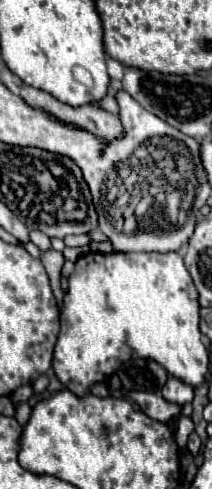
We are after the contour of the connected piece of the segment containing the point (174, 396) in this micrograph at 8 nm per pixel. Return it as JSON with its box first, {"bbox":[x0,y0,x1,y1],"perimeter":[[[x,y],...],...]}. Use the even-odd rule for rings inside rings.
{"bbox":[162,376,194,404],"perimeter":[[[168,376],[168,382],[166,386],[162,388],[162,396],[168,400],[168,402],[174,402],[174,404],[186,404],[186,402],[192,402],[192,396],[194,396],[194,388],[174,376]]]}

